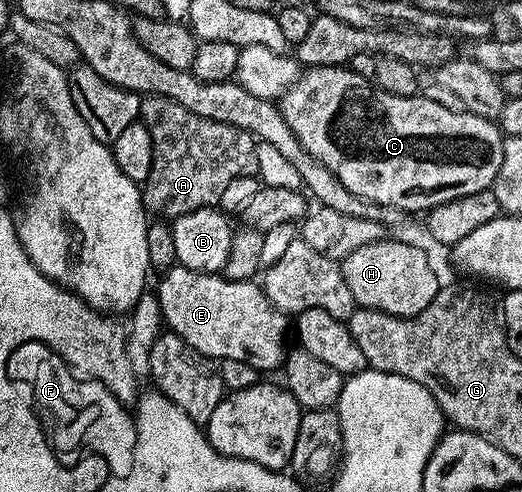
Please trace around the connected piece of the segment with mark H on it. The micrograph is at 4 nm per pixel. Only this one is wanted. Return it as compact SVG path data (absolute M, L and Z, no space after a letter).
M386 237L371 245L363 245L363 249L355 249L355 253L340 260L340 265L354 304L388 315L408 317L423 313L439 290L437 275L428 257L415 244L404 243L401 239Z

